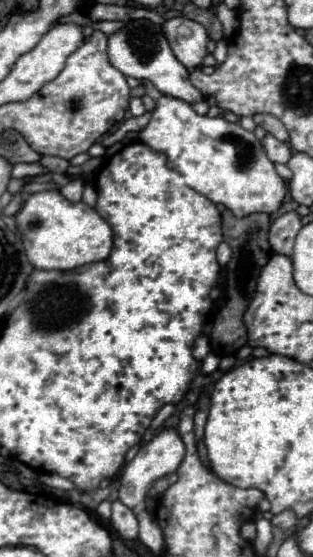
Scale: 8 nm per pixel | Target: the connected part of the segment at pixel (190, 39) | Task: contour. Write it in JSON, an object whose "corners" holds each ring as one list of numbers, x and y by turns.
{"corners":[[170,18,162,24,162,32,170,42,174,56,186,68,198,68,208,54,208,34,206,28,188,18]]}

